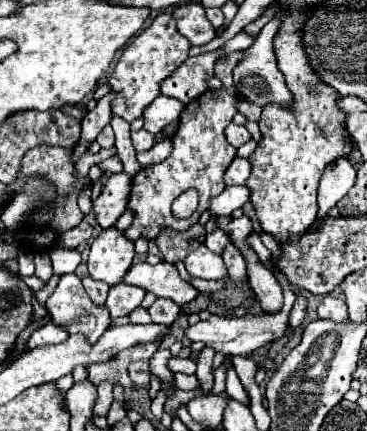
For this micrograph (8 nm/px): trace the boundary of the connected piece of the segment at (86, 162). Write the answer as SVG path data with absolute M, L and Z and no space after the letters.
M116 148L101 149L98 153L92 154L88 151L77 161L75 168L77 170L76 177L83 178L88 176L92 165L100 164L109 157L116 155Z

